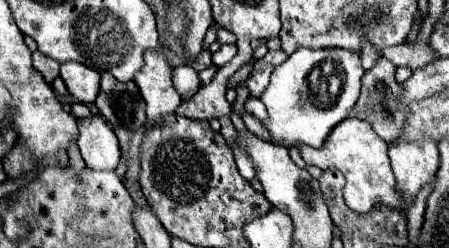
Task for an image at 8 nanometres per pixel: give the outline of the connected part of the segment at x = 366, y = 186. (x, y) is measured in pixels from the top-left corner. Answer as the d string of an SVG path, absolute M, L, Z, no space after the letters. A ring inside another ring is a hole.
M345 118L331 132L327 146L323 146L323 148L297 146L297 148L299 148L299 152L307 164L315 164L321 170L337 168L345 176L347 184L343 188L343 194L345 194L345 204L351 210L365 214L373 206L385 204L385 206L399 210L401 214L407 216L407 210L411 208L413 202L397 188L397 180L395 180L395 174L391 170L391 162L387 156L389 144L383 138L379 138L375 134L375 130L371 130L371 126L367 126L367 122L357 120L357 118Z

